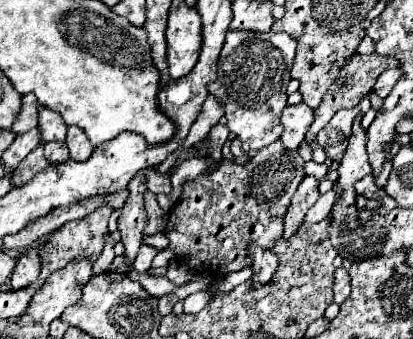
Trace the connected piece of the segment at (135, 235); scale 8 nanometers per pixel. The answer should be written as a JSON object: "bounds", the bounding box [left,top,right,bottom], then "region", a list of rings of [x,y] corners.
{"bounds":[117,171,147,271],"region":[[[139,171],[135,175],[135,179],[131,181],[131,185],[127,185],[129,189],[129,197],[125,201],[125,205],[121,207],[121,217],[117,221],[119,225],[119,233],[121,233],[121,243],[125,247],[125,259],[129,265],[129,271],[133,271],[133,261],[135,255],[139,251],[141,245],[141,235],[143,235],[143,227],[147,223],[147,215],[145,215],[145,207],[143,207],[143,193],[145,193],[145,177],[141,177],[143,171]]]}

